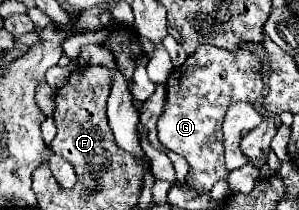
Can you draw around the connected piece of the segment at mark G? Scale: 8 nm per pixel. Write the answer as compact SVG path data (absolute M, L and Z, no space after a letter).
M201 45L181 67L171 71L167 79L167 101L157 121L157 129L161 145L187 159L189 187L199 193L209 193L219 179L227 177L221 133L223 115L233 101L255 103L261 95L263 75L259 73L259 59L247 49L231 53L227 49Z

